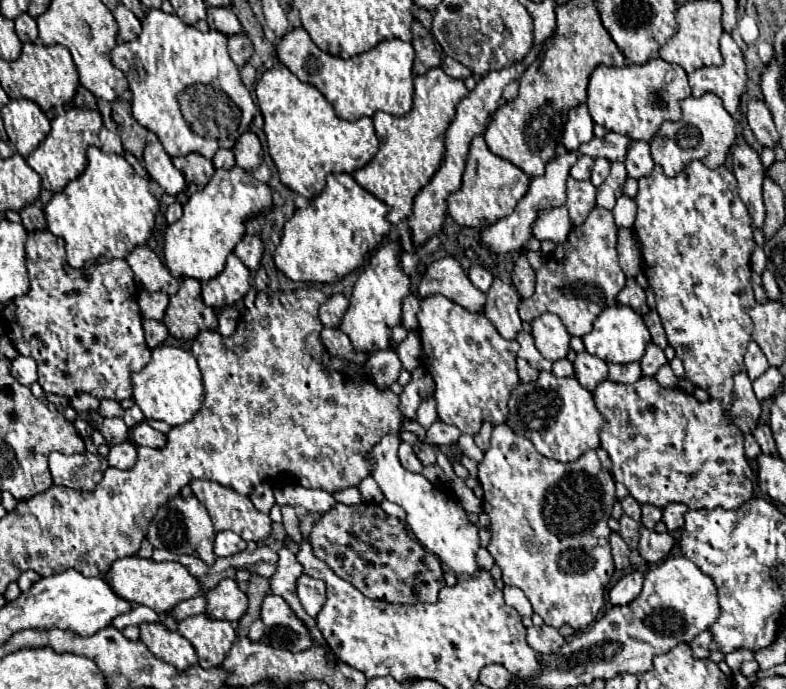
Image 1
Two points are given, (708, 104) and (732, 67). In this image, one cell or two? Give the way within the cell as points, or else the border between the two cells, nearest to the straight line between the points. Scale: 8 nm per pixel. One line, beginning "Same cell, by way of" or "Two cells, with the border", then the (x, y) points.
Two cells, with the border (692, 96), (702, 97), (707, 93), (715, 93), (715, 95), (718, 95), (722, 99), (725, 109), (732, 116), (735, 116)

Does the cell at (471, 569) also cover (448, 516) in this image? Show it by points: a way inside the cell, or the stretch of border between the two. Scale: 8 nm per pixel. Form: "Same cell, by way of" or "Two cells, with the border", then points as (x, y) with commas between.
Same cell, by way of (460, 547)

